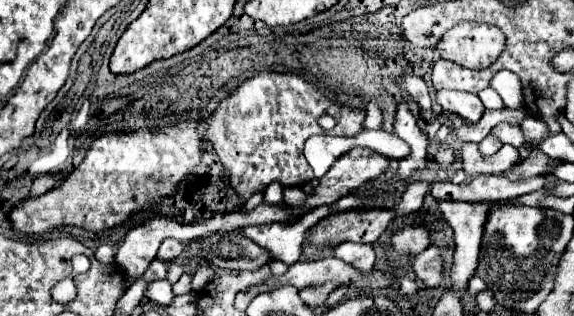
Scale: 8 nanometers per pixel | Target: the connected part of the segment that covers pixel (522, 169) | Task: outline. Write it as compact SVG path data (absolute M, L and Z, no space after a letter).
M533 148L531 154L515 168L515 170L507 170L503 176L507 180L525 180L525 178L533 178L533 176L539 176L541 172L549 170L551 166L555 166L557 160L551 160L547 154L543 154L541 150Z

